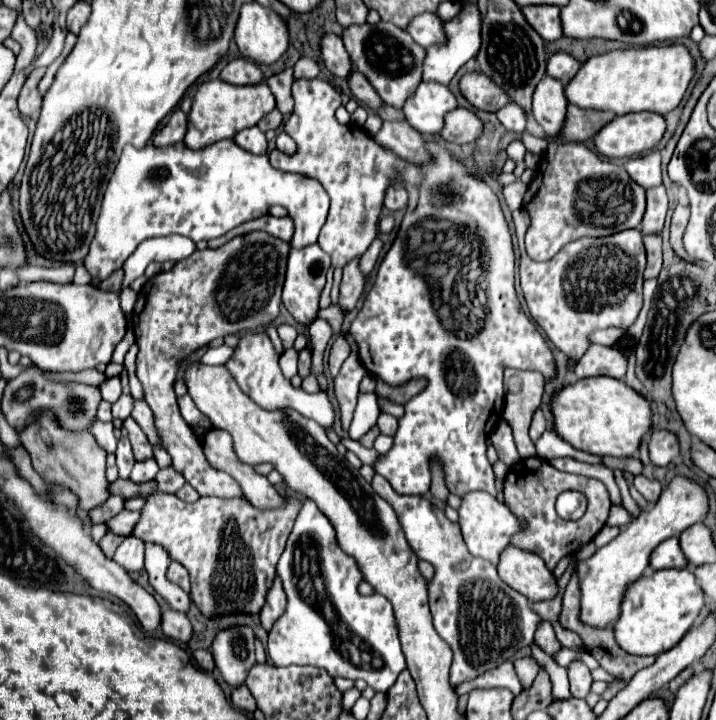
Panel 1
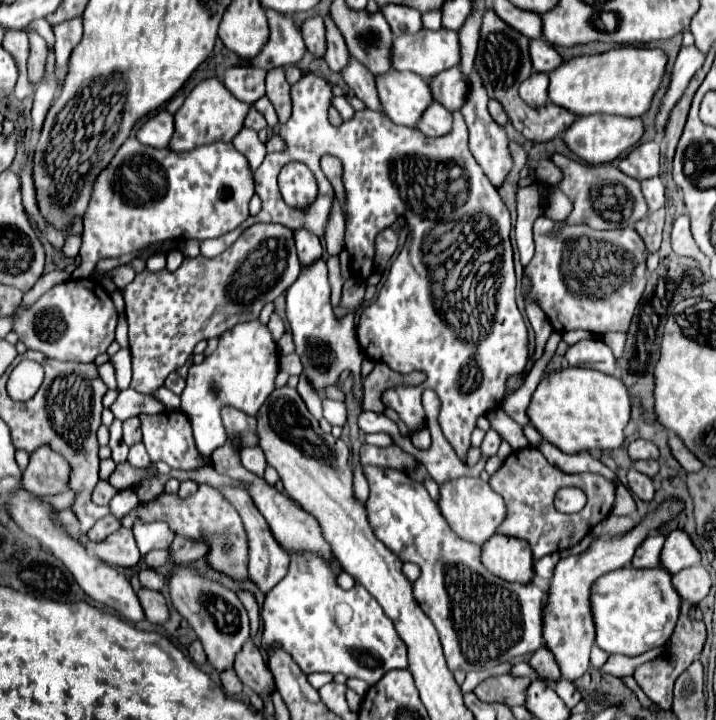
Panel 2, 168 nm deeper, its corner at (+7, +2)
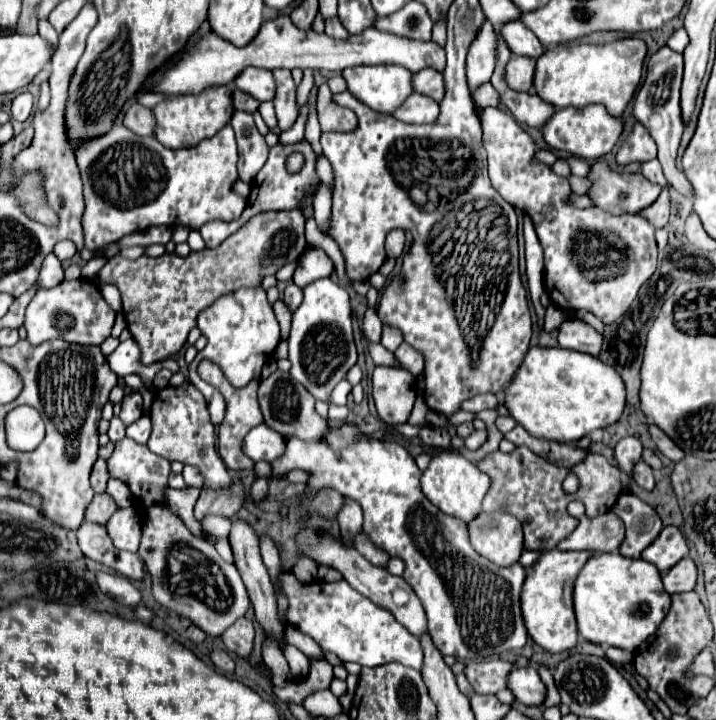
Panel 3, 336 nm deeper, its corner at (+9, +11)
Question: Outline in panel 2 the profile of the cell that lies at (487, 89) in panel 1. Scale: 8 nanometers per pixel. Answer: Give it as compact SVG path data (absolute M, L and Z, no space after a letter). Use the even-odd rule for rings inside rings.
M453 66L449 70L443 70L441 74L433 76L429 80L429 88L433 94L433 100L445 106L449 112L459 110L467 98L469 80L461 74L459 66Z

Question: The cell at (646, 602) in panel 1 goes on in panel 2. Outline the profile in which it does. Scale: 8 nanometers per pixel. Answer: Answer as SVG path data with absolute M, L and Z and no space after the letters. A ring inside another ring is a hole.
M621 568L603 574L593 582L589 600L595 622L595 644L607 654L623 656L639 656L663 646L673 634L681 606L681 596L673 588L671 574L663 568Z

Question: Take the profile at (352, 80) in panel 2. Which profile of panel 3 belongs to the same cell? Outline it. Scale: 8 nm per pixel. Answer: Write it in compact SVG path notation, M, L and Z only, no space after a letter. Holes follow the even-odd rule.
M339 19L333 21L325 21L325 33L333 39L349 39L349 33L343 29L343 25L339 23Z

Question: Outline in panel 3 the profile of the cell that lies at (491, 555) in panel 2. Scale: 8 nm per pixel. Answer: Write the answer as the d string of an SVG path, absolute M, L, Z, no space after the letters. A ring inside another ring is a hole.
M481 513L469 523L469 539L479 555L499 567L519 563L523 553L521 523L509 513Z

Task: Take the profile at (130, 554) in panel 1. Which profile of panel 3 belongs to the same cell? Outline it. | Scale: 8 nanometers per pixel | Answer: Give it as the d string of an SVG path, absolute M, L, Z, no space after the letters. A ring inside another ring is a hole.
M133 507L119 509L105 527L107 527L107 535L111 537L117 549L137 553L141 541L141 519Z

